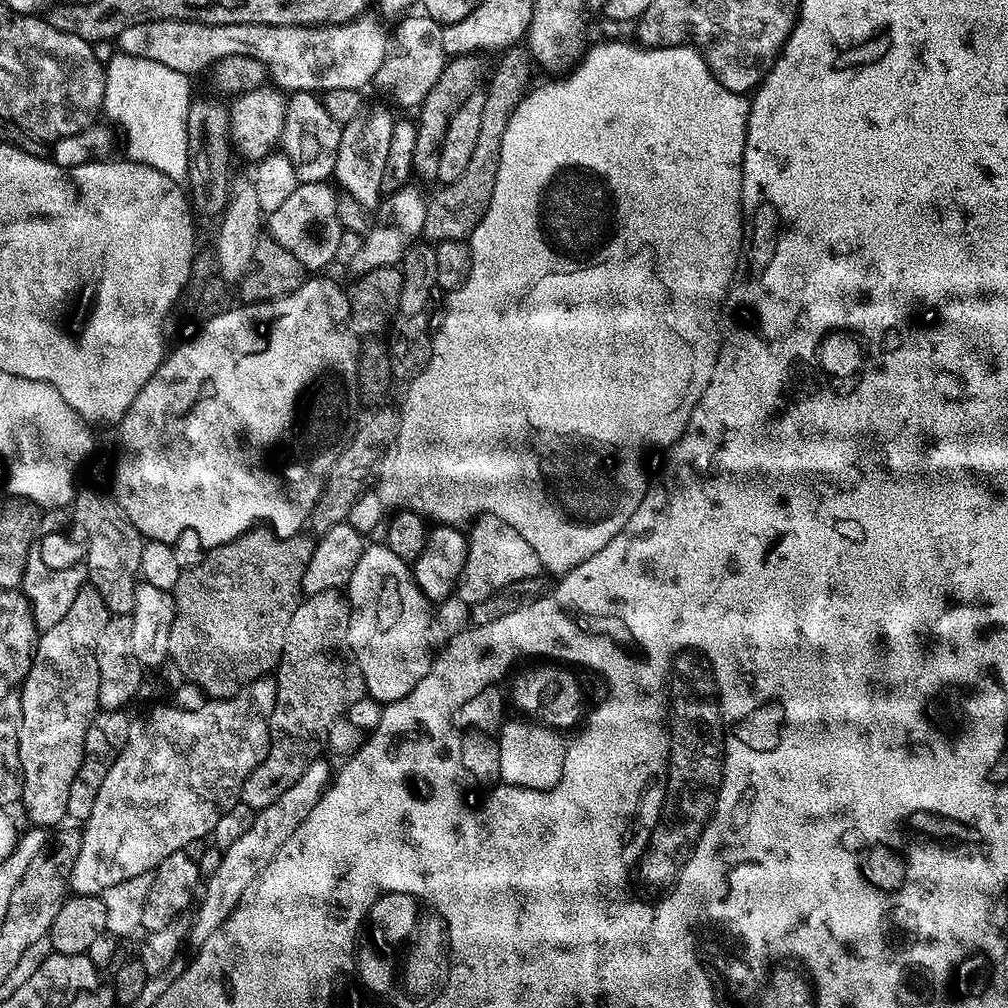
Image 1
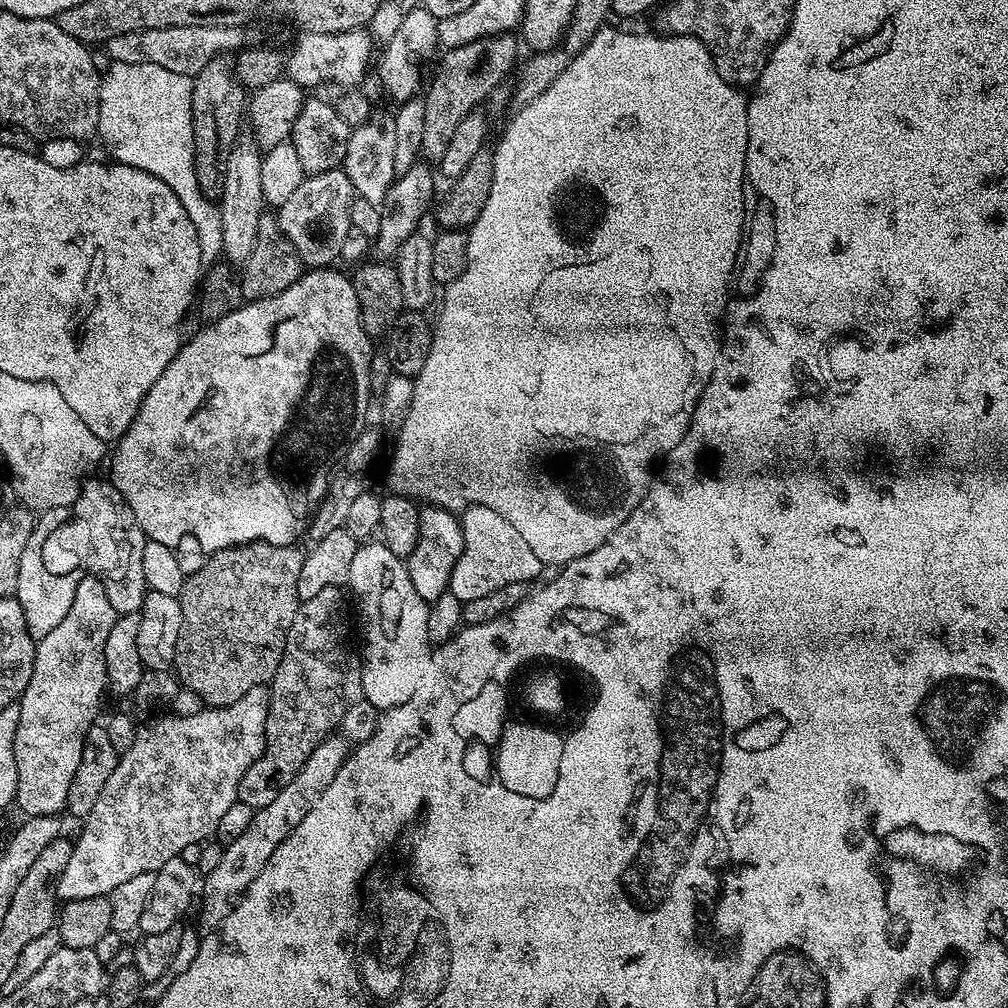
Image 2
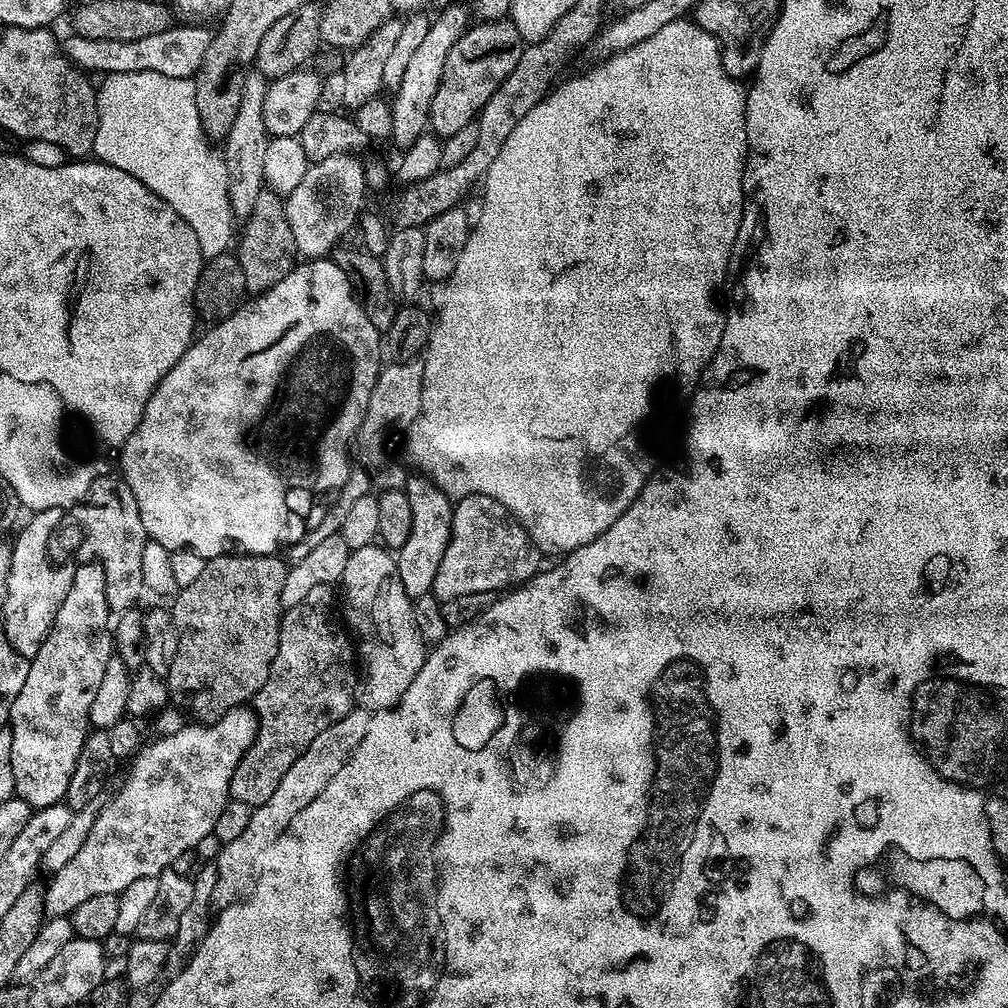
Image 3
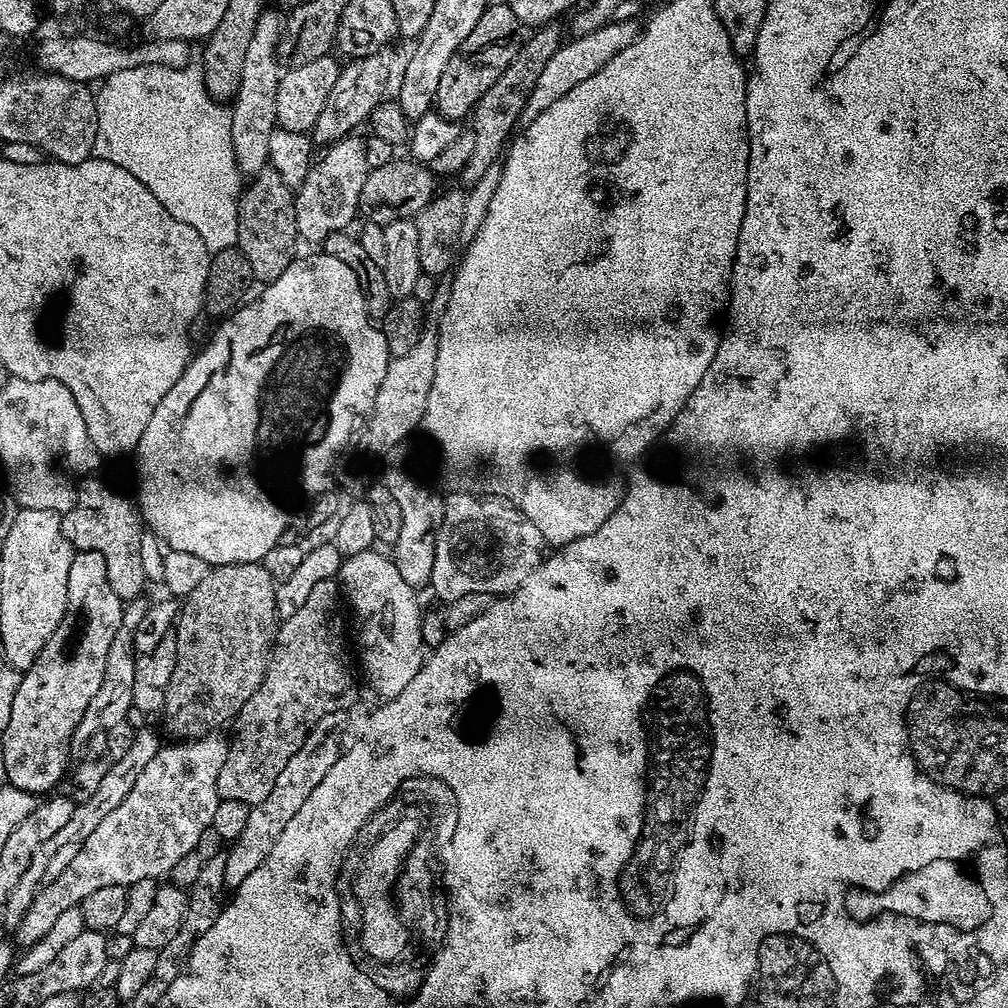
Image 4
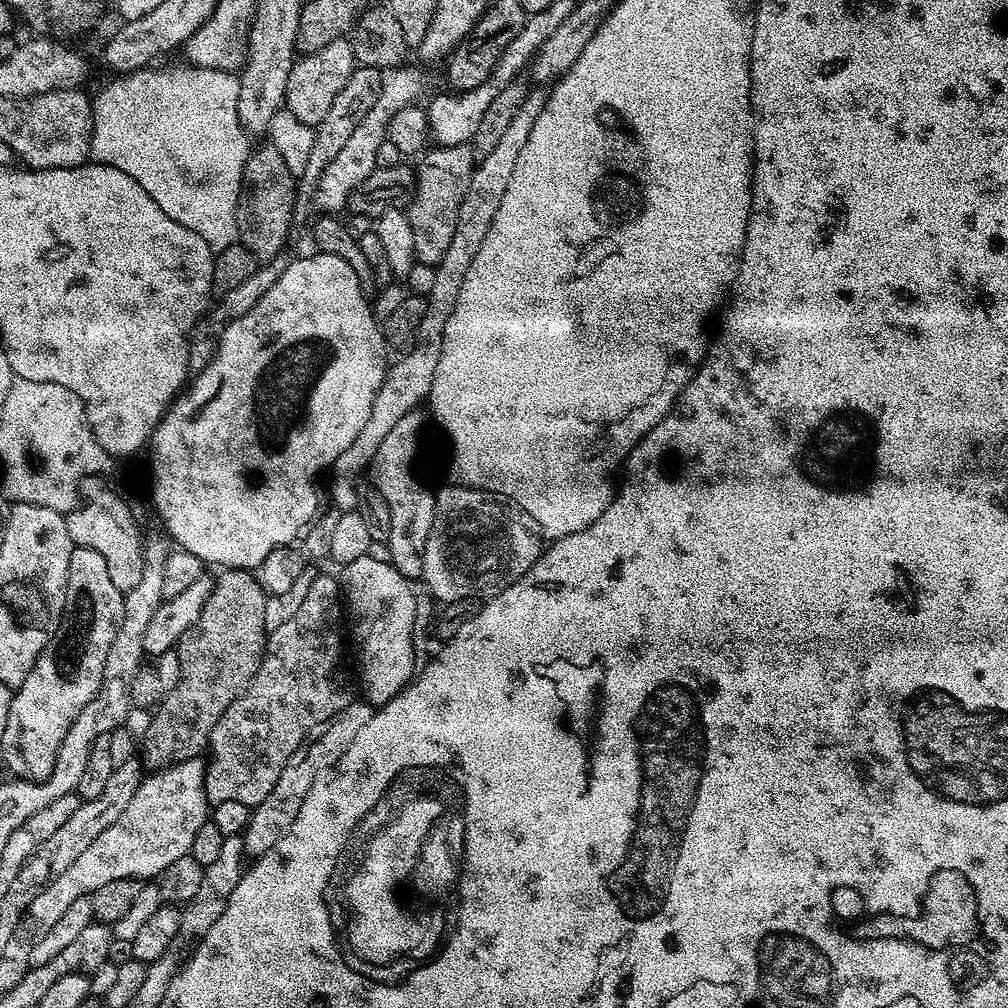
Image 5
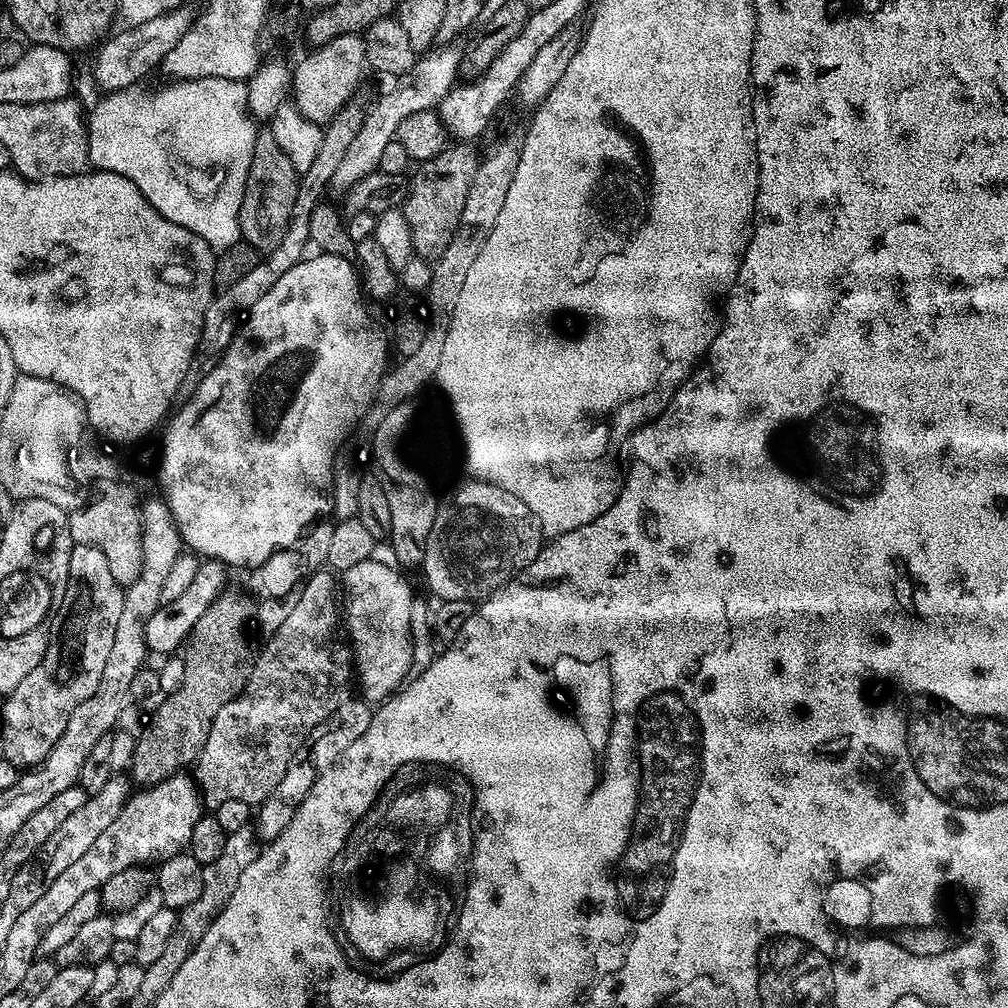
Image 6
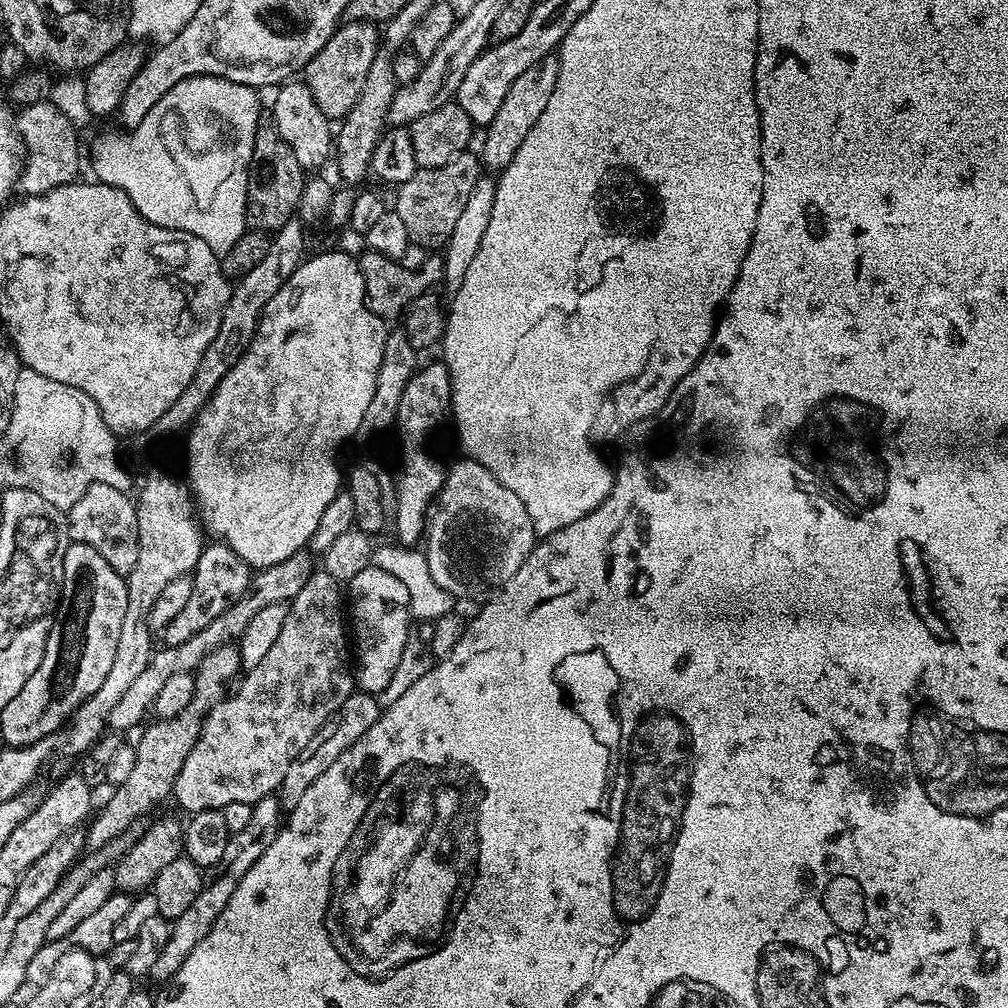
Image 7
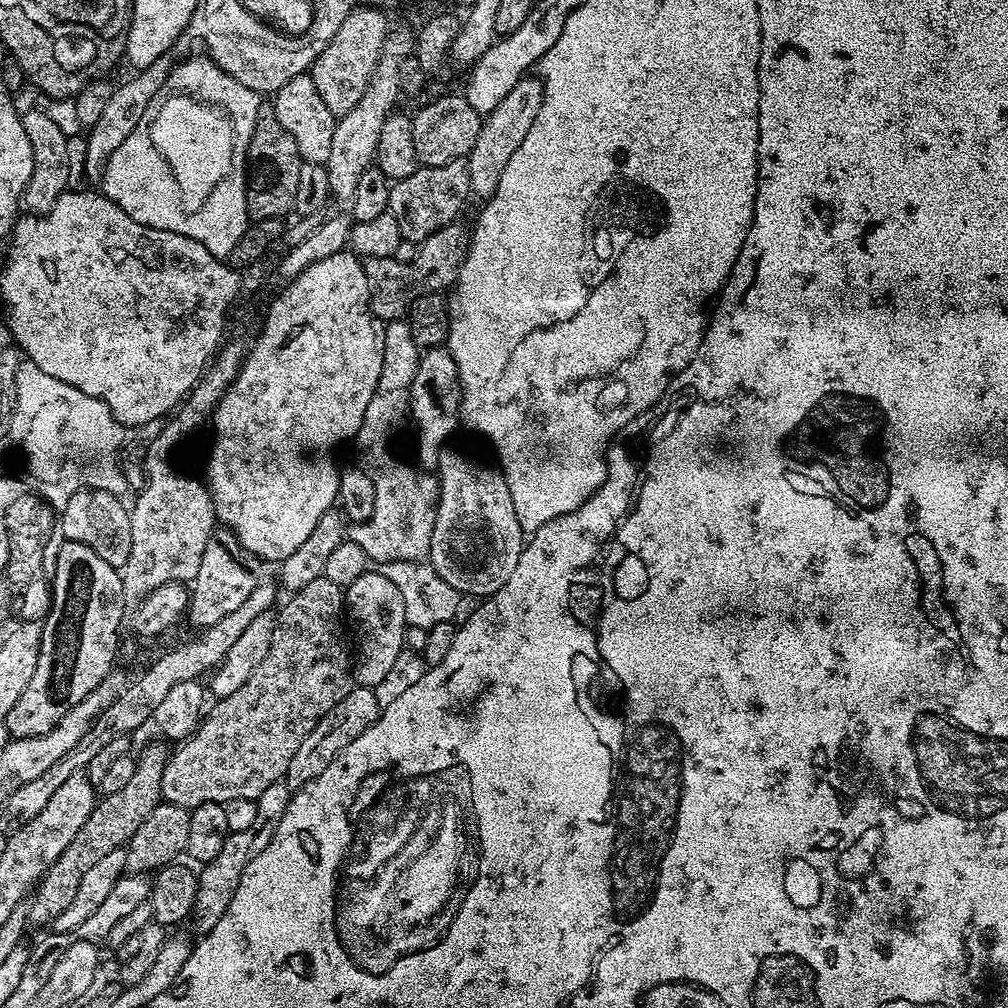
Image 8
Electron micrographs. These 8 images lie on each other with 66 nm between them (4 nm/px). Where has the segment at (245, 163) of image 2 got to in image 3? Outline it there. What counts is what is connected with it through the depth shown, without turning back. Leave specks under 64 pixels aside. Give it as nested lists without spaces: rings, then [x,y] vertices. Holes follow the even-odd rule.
[[[252,70],[243,80],[242,99],[238,104],[234,123],[222,144],[222,155],[226,162],[227,182],[230,190],[232,213],[235,217],[246,218],[258,200],[258,194],[265,187],[263,163],[266,162],[266,146],[270,139],[263,117],[263,103],[268,82],[259,71]]]

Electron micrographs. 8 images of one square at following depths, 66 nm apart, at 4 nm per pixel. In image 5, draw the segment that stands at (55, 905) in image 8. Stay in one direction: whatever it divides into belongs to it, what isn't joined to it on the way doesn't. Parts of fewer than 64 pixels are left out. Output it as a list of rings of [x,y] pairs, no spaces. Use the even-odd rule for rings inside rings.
[[[224,570],[215,577],[212,593],[206,598],[196,623],[180,636],[175,651],[180,659],[180,677],[173,688],[163,693],[164,701],[156,708],[148,729],[142,736],[142,760],[149,769],[159,770],[183,760],[193,760],[201,755],[200,751],[209,747],[208,739],[222,714],[250,686],[254,674],[264,656],[266,629],[264,614],[268,596],[264,587],[256,581],[255,575],[248,570]]]

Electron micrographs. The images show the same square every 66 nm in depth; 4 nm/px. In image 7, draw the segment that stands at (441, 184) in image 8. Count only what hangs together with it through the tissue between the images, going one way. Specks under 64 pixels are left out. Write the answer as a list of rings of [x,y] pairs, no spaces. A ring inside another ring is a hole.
[[[475,151],[460,152],[446,166],[437,168],[417,167],[409,181],[395,189],[396,204],[394,211],[406,225],[406,234],[411,243],[431,249],[432,244],[443,245],[454,231],[457,219],[461,217],[470,190],[482,176],[482,164]]]

